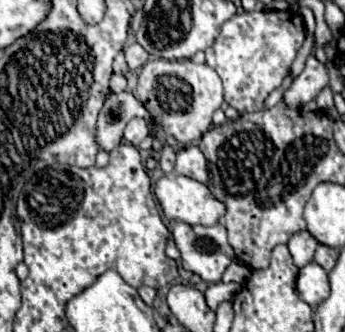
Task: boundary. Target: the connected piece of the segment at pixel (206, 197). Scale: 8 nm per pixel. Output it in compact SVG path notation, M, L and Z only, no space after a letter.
M184 175L160 177L154 195L168 219L188 225L214 225L224 217L224 205L212 199L204 183L196 183Z

